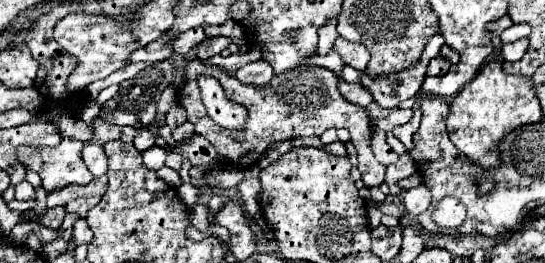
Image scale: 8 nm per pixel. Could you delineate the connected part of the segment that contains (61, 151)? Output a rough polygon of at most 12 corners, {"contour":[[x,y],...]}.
{"contour":[[83,142],[19,146],[17,158],[55,192],[93,180]]}

